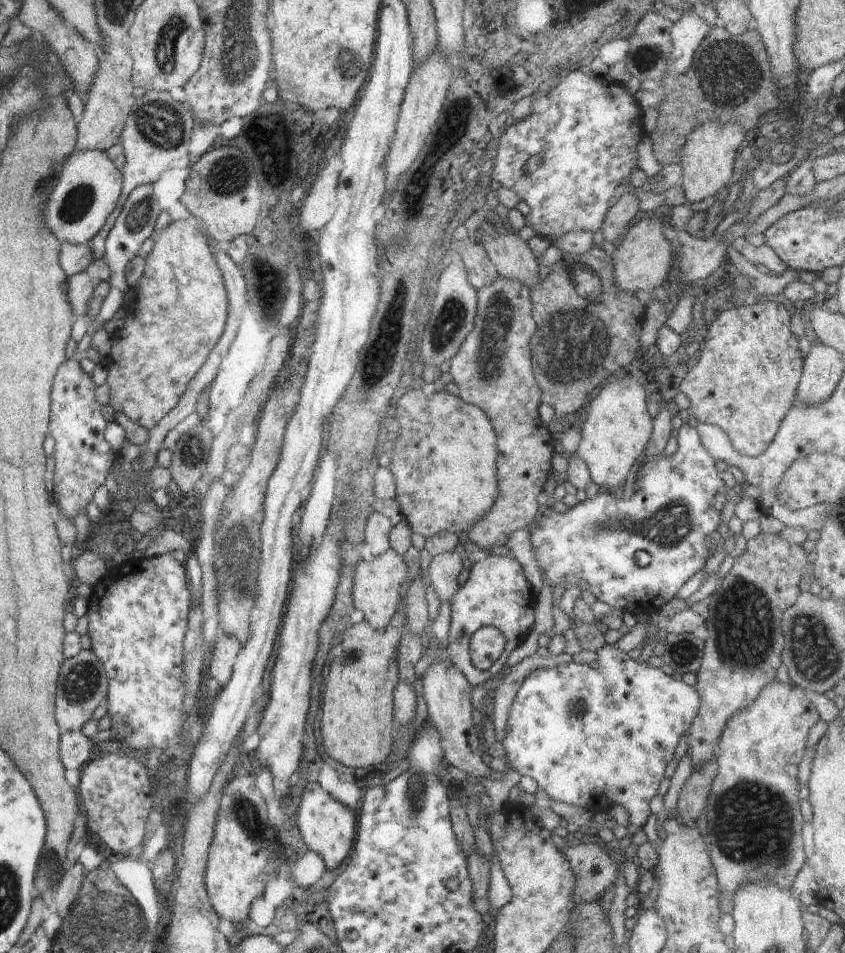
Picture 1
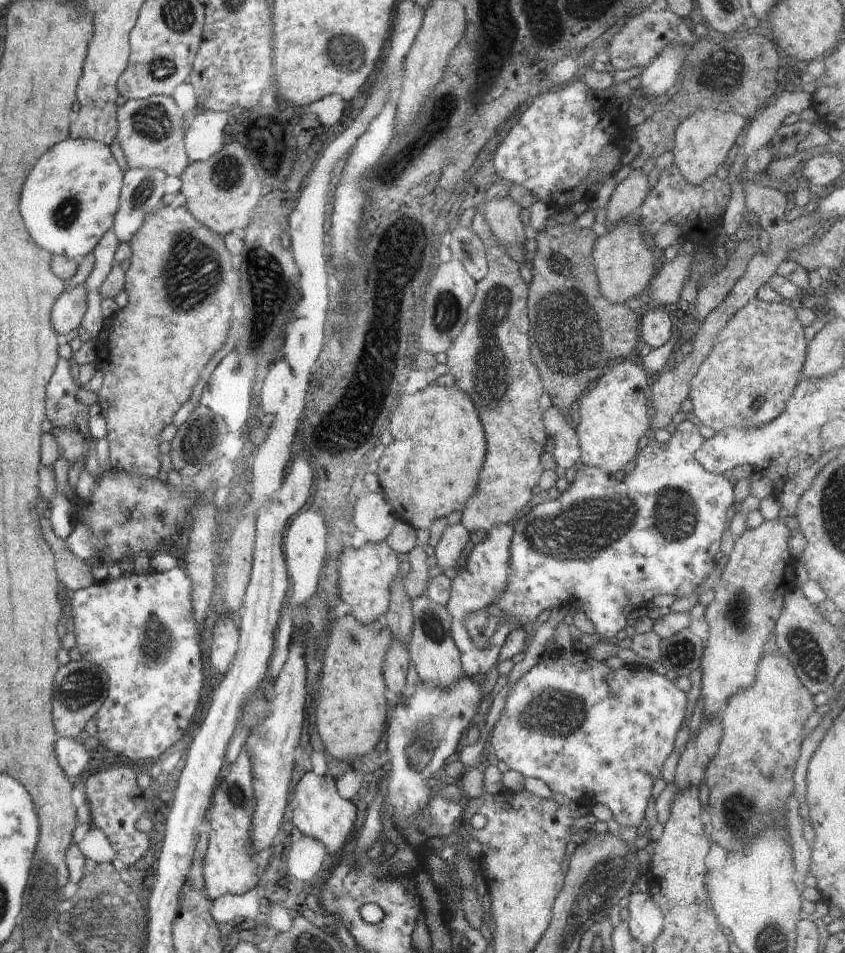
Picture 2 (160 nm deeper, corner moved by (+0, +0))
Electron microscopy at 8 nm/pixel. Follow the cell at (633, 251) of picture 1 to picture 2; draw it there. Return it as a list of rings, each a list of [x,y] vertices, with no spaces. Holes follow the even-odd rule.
[[[620,223],[594,241],[593,247],[590,247],[594,278],[597,279],[601,295],[609,303],[622,305],[632,297],[643,298],[645,296],[650,279],[656,274],[659,266],[658,261],[654,258],[654,254],[652,254],[652,250],[650,250],[652,245],[651,238],[644,234],[641,228],[634,223]]]

